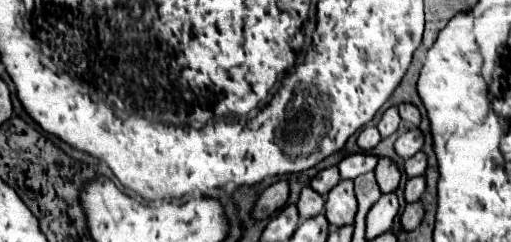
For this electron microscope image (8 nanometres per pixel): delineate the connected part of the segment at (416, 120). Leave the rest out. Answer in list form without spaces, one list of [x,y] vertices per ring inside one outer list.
[[[400,103],[398,111],[400,111],[400,117],[404,121],[410,121],[412,125],[420,125],[422,115],[420,115],[420,109],[416,105],[412,105],[412,103]]]

